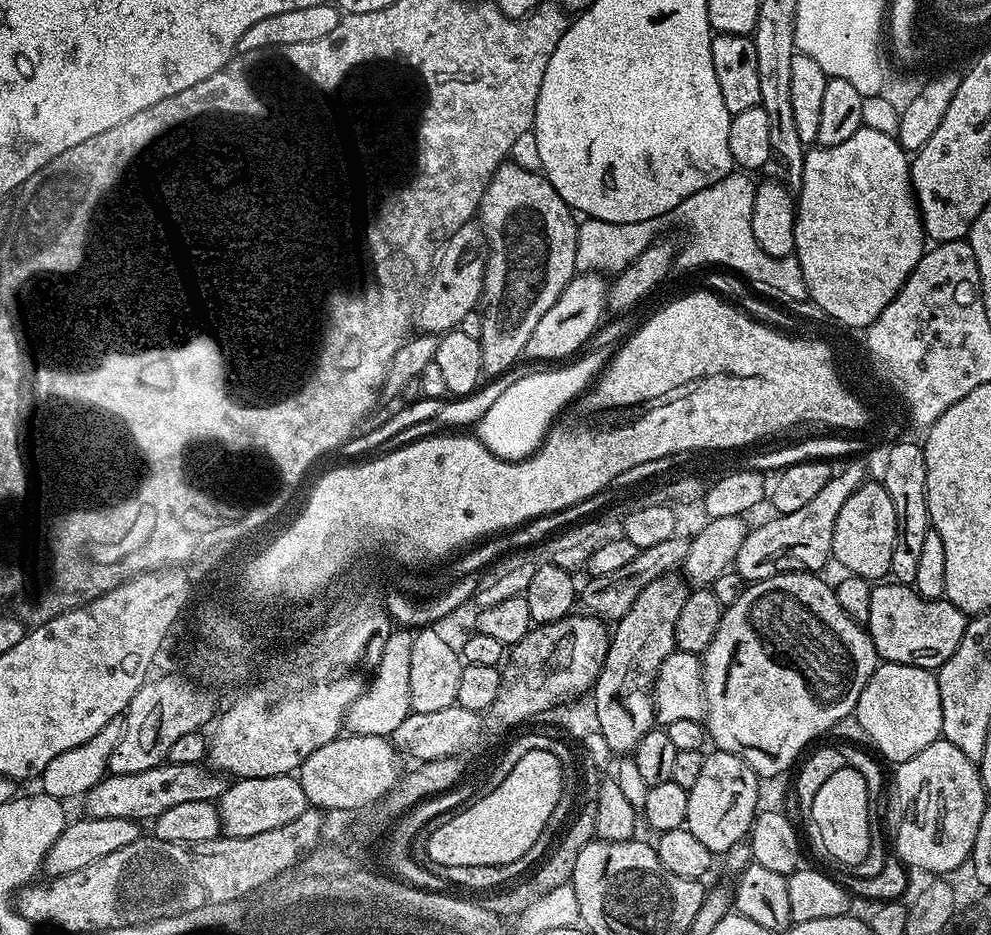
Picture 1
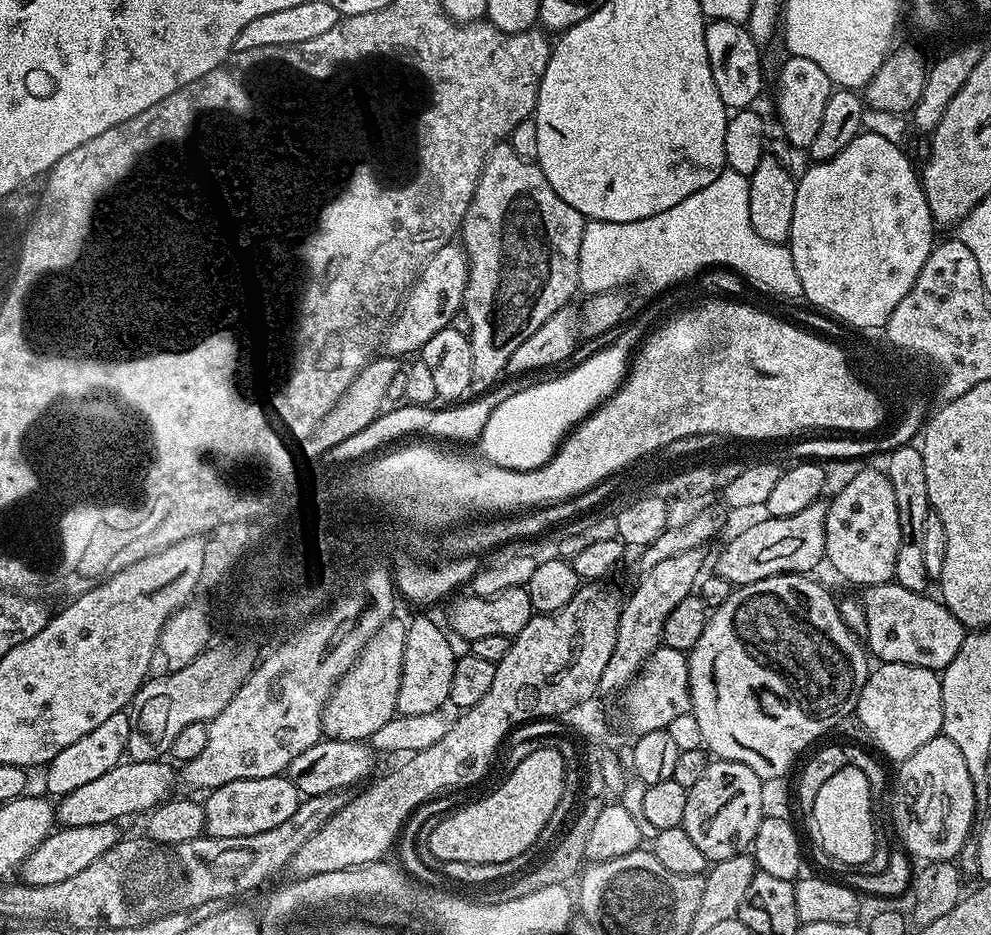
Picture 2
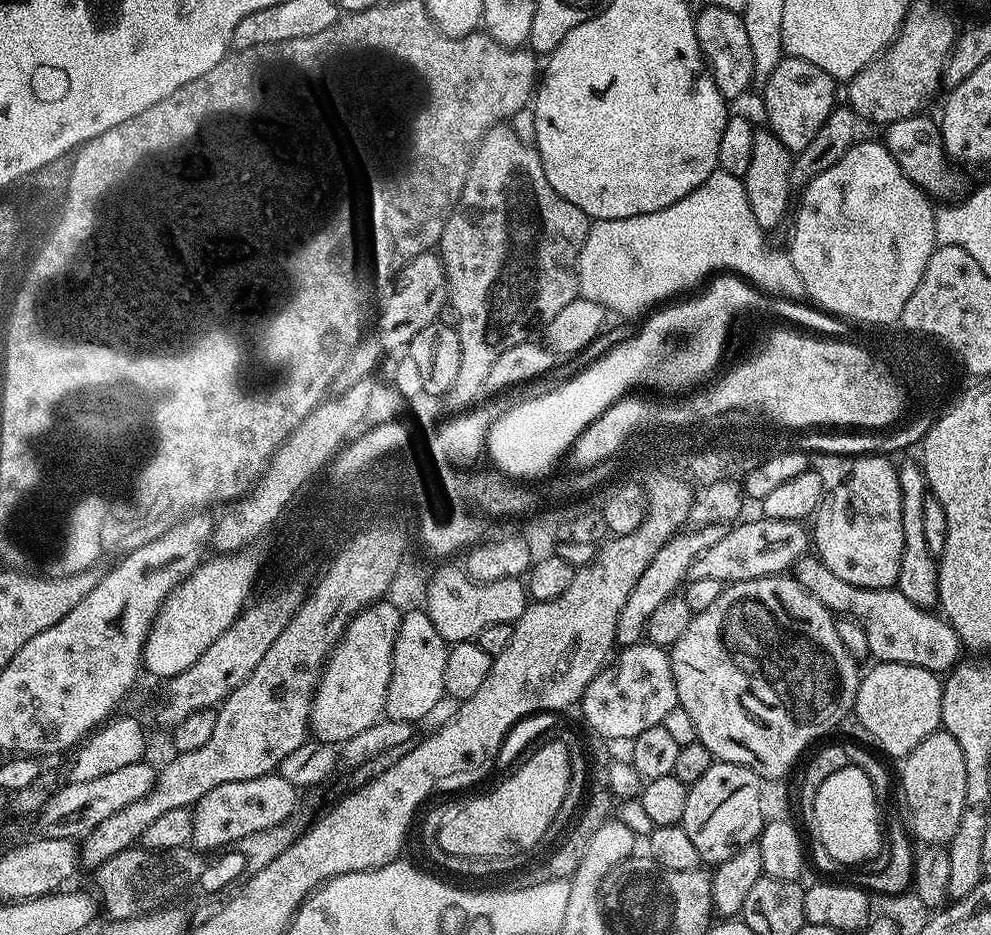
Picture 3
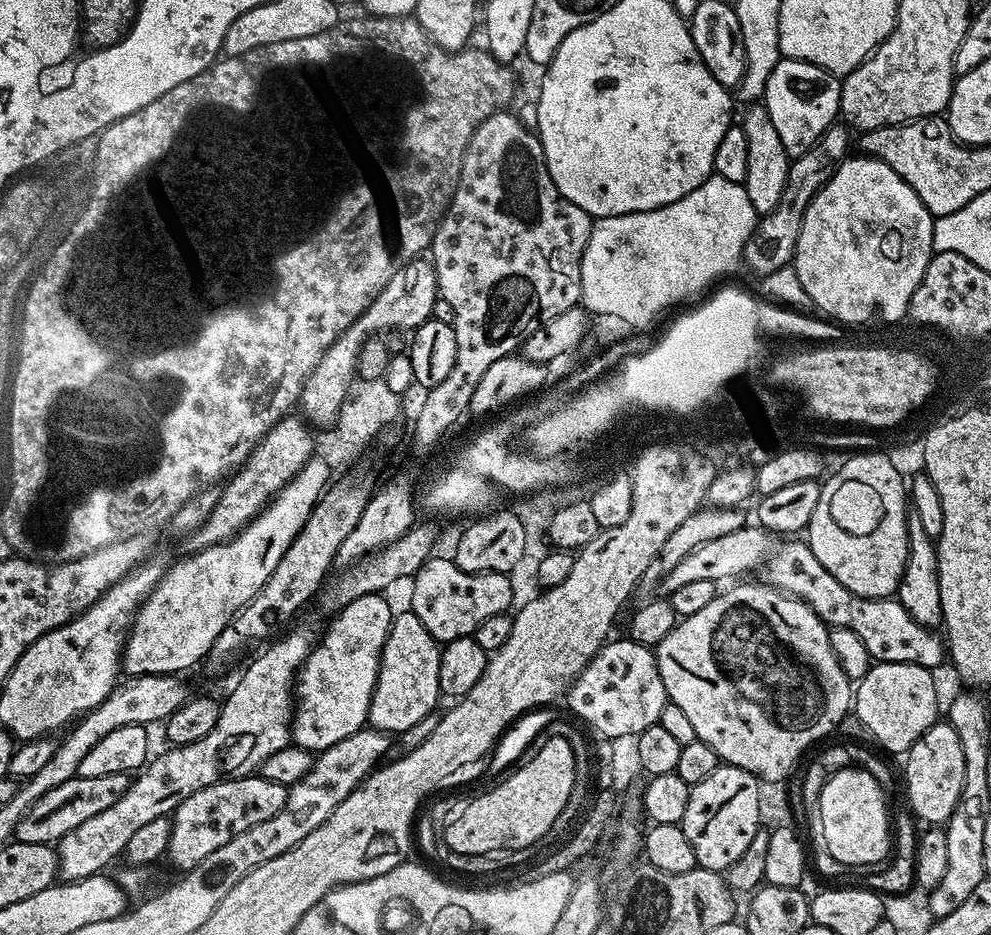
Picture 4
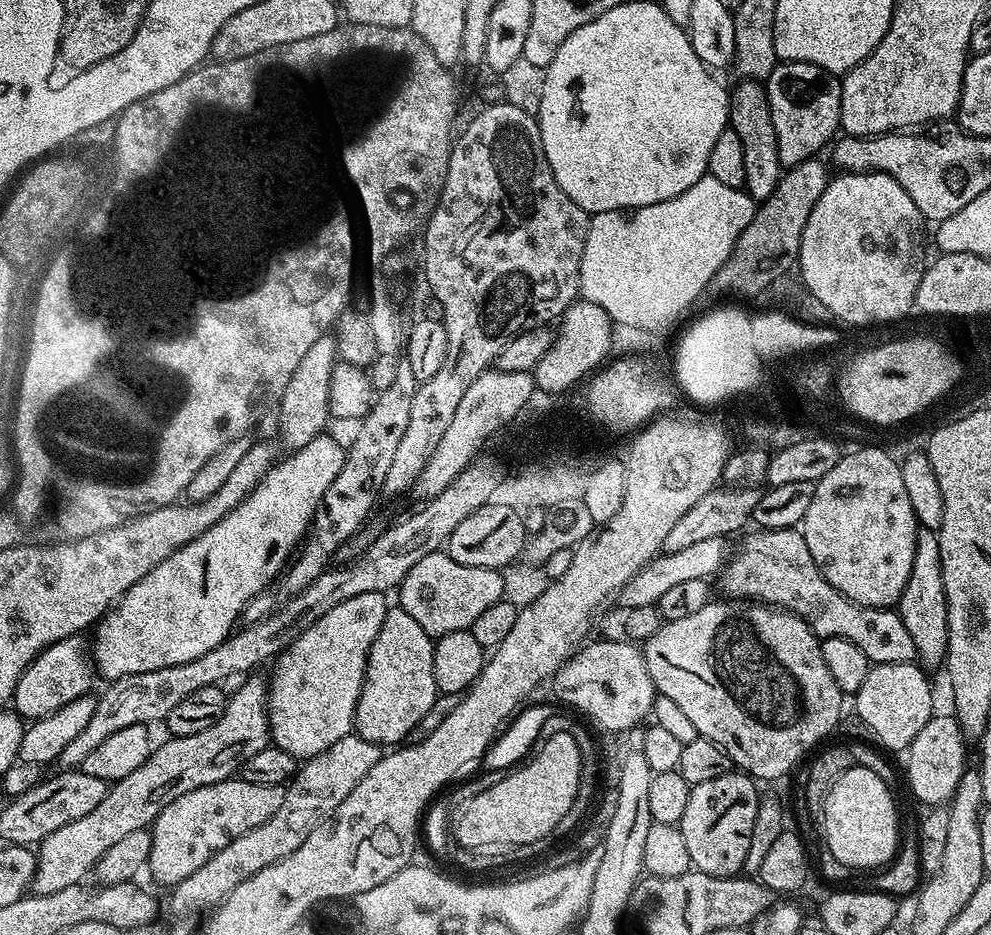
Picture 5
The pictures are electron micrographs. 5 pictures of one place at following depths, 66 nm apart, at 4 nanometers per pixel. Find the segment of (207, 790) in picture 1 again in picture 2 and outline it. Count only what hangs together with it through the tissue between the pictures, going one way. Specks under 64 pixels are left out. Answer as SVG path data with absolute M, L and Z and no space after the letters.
M129 759L127 762L121 762L118 766L114 766L114 770L106 770L106 774L102 774L98 778L93 778L87 786L82 786L79 790L74 790L70 794L59 797L58 803L55 805L55 823L57 825L73 828L74 826L98 826L99 824L114 824L123 821L123 816L136 816L147 814L156 808L159 804L163 804L165 800L173 795L172 787L177 787L178 772L171 763L166 763L163 759L152 761L136 761Z

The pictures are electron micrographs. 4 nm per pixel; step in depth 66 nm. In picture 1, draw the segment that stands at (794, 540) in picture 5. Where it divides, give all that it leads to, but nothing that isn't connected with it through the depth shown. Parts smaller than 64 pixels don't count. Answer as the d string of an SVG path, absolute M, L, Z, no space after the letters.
M880 582L875 585L870 594L870 614L866 621L868 637L874 642L877 657L885 664L905 664L919 668L939 670L958 650L958 642L962 642L962 634L966 634L969 617L965 616L958 606L954 606L946 598L924 600L916 589L899 582Z

